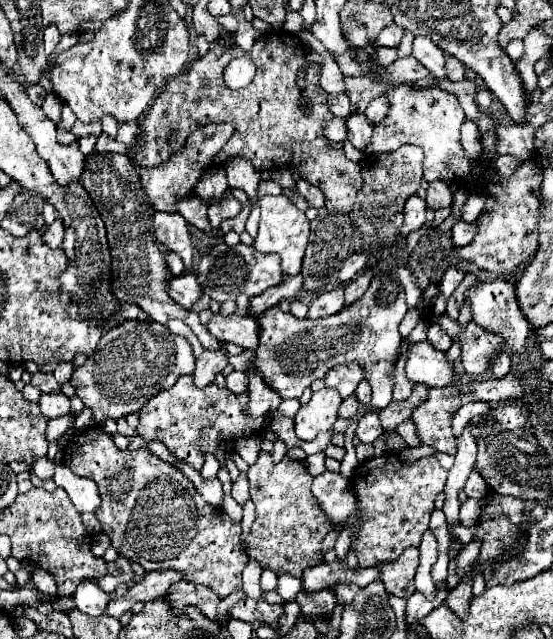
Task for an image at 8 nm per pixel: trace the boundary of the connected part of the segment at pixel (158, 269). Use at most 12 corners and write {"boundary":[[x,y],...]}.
{"boundary":[[92,151],[80,183],[108,231],[112,291],[216,349],[198,313],[168,295],[138,169]]}

